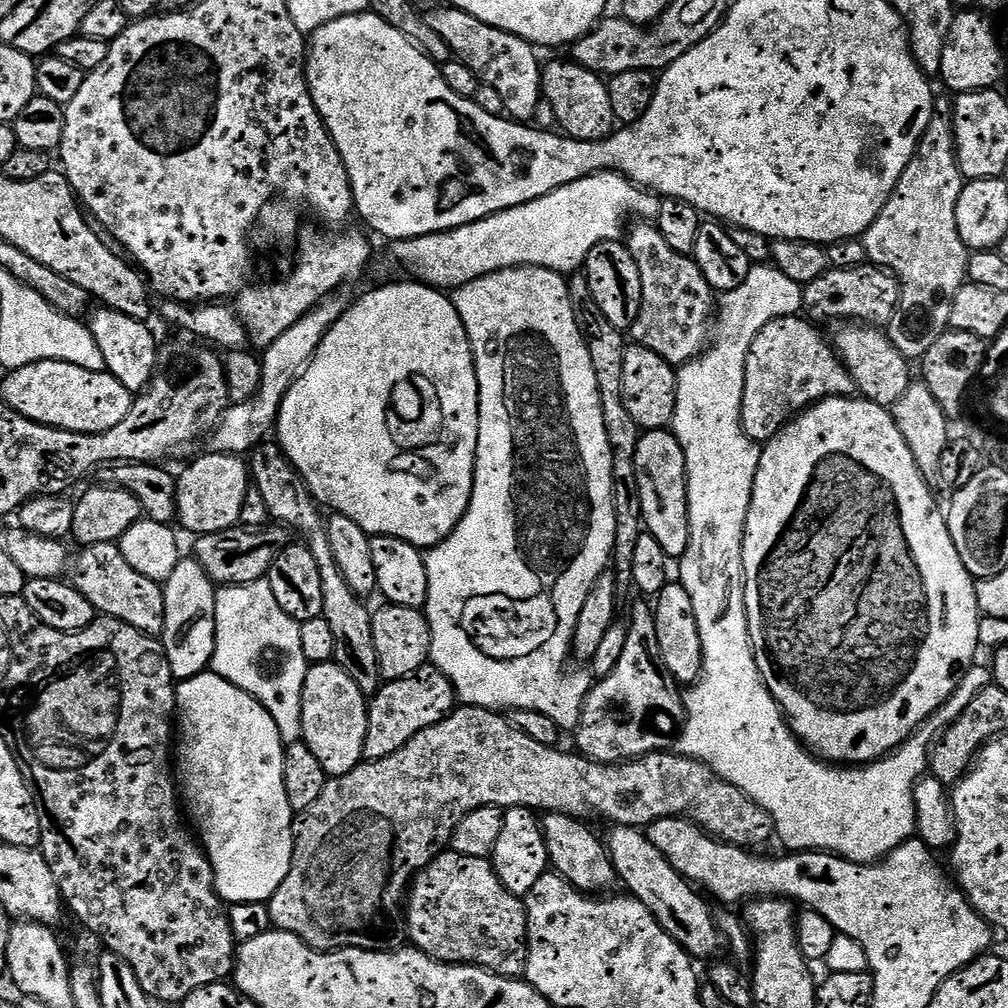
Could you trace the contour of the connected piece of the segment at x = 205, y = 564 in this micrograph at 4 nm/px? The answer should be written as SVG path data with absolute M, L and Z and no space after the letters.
M237 526L214 534L196 536L194 558L217 586L249 584L255 580L263 580L267 577L268 568L274 562L274 558L290 543L289 529L283 526L271 527L247 532L244 526Z

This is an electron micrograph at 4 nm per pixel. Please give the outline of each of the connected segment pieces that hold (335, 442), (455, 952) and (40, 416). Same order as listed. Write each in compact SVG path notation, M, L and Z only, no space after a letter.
M411 283L384 284L381 288L366 293L361 300L356 300L353 304L351 301L345 307L338 322L334 322L322 338L307 368L292 384L292 391L288 394L286 404L289 409L292 407L292 416L296 420L287 418L277 420L274 436L288 461L295 466L298 474L306 482L317 504L325 509L332 508L328 510L335 510L339 515L350 518L350 522L358 522L358 526L362 526L362 530L371 537L398 538L410 542L416 548L427 550L436 544L441 544L455 530L470 506L476 473L480 395L476 363L472 357L472 343L468 341L466 326L458 314L455 303L449 297L447 300L444 297L447 295L441 289L431 288L429 284Z
M445 850L432 859L426 867L421 868L410 885L410 891L406 896L406 936L416 949L425 952L431 960L438 960L442 964L474 964L477 968L484 968L488 972L497 972L499 976L520 978L524 976L524 967L528 957L528 910L521 897L510 894L510 890L502 886L496 869L492 867L491 859L470 858L466 854Z
M43 360L42 362L34 362L30 366L11 369L5 376L8 377L4 380L2 399L14 411L39 424L71 432L94 434L118 426L118 422L122 422L122 418L126 418L126 414L130 414L130 406L134 399L133 393L128 392L126 386L122 386L122 382L118 382L118 378L114 378L106 370L103 372L82 370L82 366L74 366L70 362Z

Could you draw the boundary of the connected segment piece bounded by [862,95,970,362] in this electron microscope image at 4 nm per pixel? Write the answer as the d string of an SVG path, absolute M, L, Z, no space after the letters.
M947 95L944 96L935 97L932 117L930 122L926 122L926 130L912 161L898 178L886 206L862 237L869 261L876 267L891 272L900 284L900 304L894 318L886 325L886 331L897 350L912 362L923 358L930 346L938 342L940 335L949 331L950 310L954 306L954 298L966 283L968 275L970 250L958 234L958 198L966 181L960 173L960 163L956 160L956 139L952 133L952 100Z

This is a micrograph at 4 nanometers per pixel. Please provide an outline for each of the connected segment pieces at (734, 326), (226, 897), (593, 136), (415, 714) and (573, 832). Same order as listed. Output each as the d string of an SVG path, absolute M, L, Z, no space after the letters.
M771 263L753 266L746 274L746 282L738 290L730 290L719 297L714 312L714 335L710 347L695 360L683 365L676 373L676 413L670 425L686 458L688 471L688 521L690 542L684 556L679 557L679 583L683 584L690 602L694 602L694 618L702 638L702 670L700 678L683 693L687 718L679 729L674 745L681 756L688 756L709 764L726 782L738 786L774 822L775 839L785 844L789 853L827 852L841 856L855 864L875 864L889 856L902 842L916 836L914 790L916 783L929 771L928 753L934 741L958 718L962 710L974 702L978 690L994 683L991 667L973 666L960 677L954 694L930 719L920 725L895 752L882 760L863 766L837 766L812 755L792 733L792 728L780 711L778 702L764 685L756 665L754 650L748 633L748 615L744 591L744 523L754 490L754 478L760 465L761 445L751 440L740 424L740 407L746 382L746 358L754 338L766 322L779 316L795 316L804 307L804 289L801 284L786 278Z
M205 670L199 672L194 678L177 683L175 719L178 721L178 740L180 736L180 749L177 752L175 749L174 752L174 779L178 785L178 796L182 801L183 811L186 813L187 819L194 825L194 828L194 823L196 823L197 829L195 828L195 831L202 841L202 847L208 861L212 863L212 876L216 879L216 890L220 893L221 901L228 904L237 904L238 902L263 904L271 900L272 895L278 890L278 886L282 886L286 874L290 874L292 855L296 845L294 813L290 806L290 798L286 798L286 782L282 778L282 762L284 761L286 745L284 739L278 734L278 726L274 722L274 718L270 718L267 710L250 694L246 694L246 690L234 686L230 681L222 678L214 671Z
M571 59L552 60L543 65L540 73L542 99L554 108L559 131L575 140L604 140L612 135L618 121L611 105L605 77L591 72Z
M434 666L420 668L412 676L381 683L368 706L368 729L364 743L364 760L381 760L394 754L422 730L442 722L457 707L454 686Z
M549 812L543 817L544 841L548 847L551 867L575 888L585 894L604 894L608 887L617 883L618 877L608 858L605 841L600 840L587 828L583 819L561 812Z

